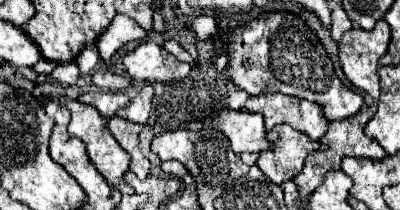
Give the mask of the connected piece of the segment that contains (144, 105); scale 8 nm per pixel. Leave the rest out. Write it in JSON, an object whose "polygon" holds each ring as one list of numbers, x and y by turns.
{"polygon":[[145,84,127,104,127,108,119,110,117,116,121,118,127,118,129,122,135,122,135,124,145,124,147,118,149,118,149,112,151,112,151,98,153,98,153,88,151,84]]}

